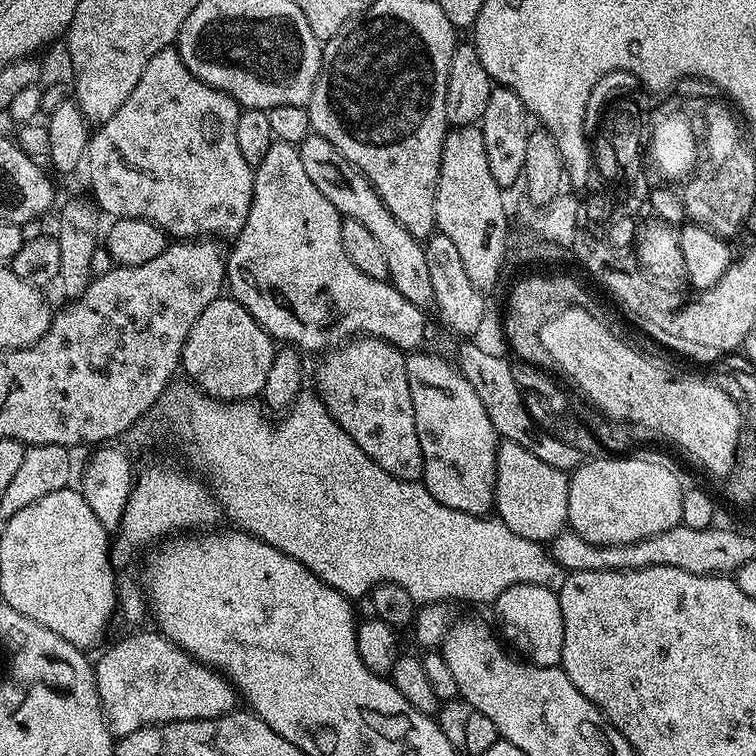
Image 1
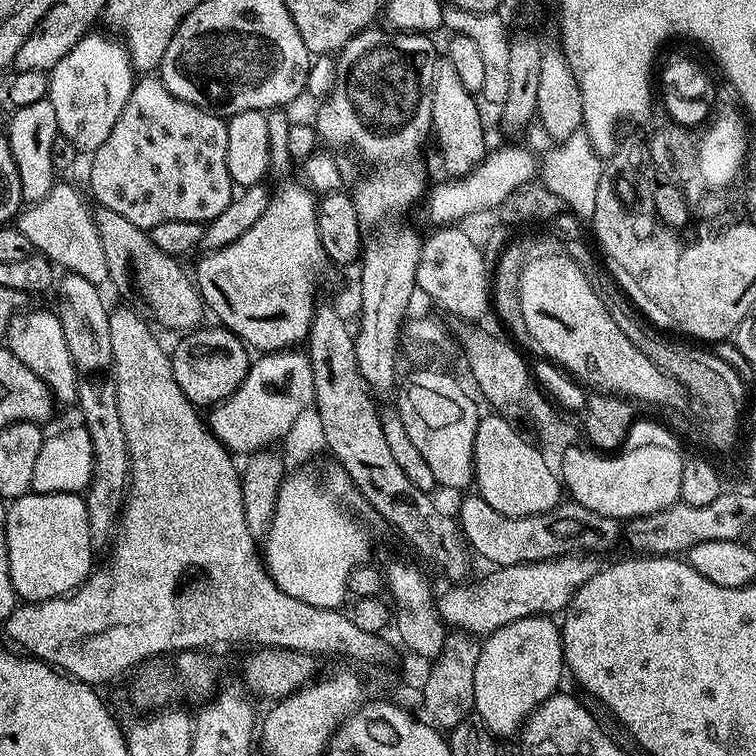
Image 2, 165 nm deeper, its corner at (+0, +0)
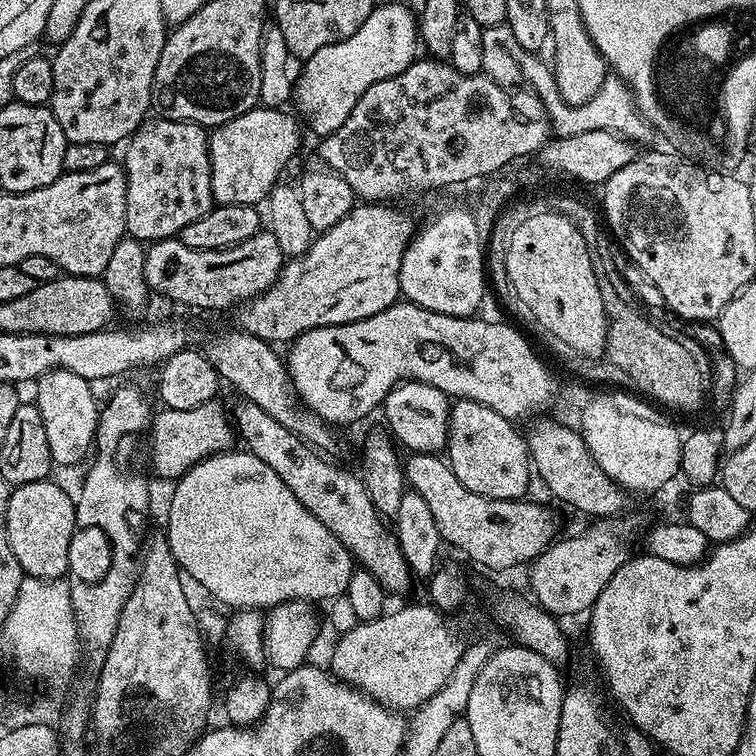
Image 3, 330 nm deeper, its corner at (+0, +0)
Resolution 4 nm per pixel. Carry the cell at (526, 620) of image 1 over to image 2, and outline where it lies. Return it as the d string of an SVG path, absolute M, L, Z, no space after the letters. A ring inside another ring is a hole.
M535 615L522 617L520 619L516 619L511 623L508 623L495 631L489 633L485 640L481 643L481 648L478 656L478 662L476 662L476 668L474 672L474 696L475 696L475 713L480 717L483 723L487 726L488 729L492 732L492 734L498 738L503 738L503 736L513 736L521 729L524 721L527 719L529 713L531 713L534 709L541 704L541 702L545 701L546 698L550 698L554 693L561 687L560 679L563 676L566 676L566 665L564 663L564 637L562 635L562 628L559 623L556 624L551 615Z

